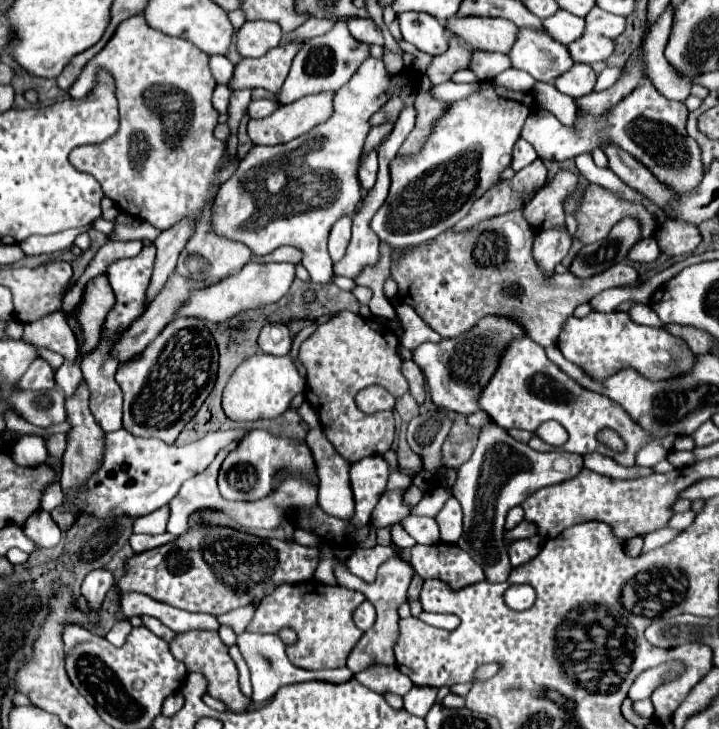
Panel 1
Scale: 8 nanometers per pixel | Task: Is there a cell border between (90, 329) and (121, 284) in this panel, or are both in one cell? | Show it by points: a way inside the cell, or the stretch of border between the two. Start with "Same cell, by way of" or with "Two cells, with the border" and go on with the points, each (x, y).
Two cells, with the border (101, 340), (101, 324), (104, 323), (104, 319), (108, 311), (114, 306), (115, 301), (112, 288), (105, 274)

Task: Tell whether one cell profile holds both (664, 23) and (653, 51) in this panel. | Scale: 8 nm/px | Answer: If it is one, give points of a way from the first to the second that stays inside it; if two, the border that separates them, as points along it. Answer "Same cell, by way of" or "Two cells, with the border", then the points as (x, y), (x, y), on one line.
Same cell, by way of (660, 37)

